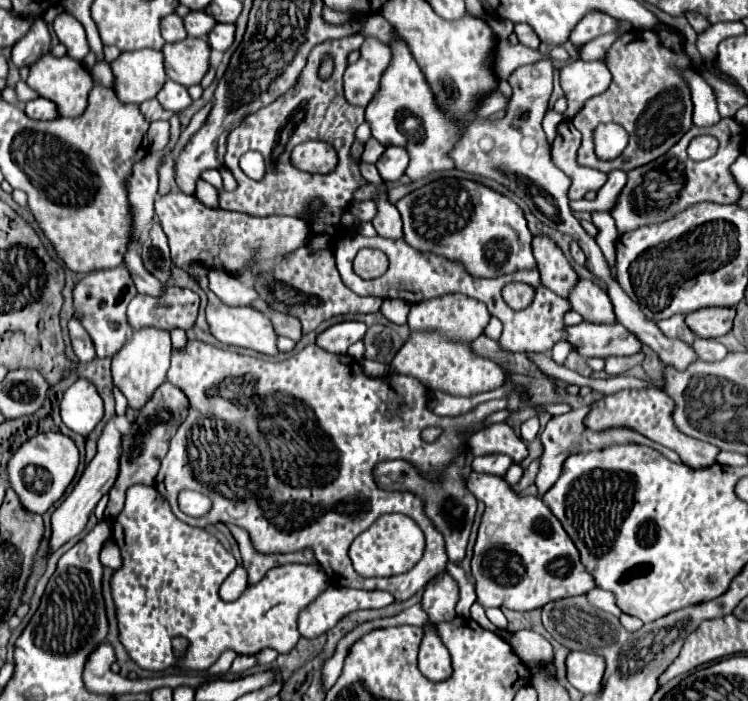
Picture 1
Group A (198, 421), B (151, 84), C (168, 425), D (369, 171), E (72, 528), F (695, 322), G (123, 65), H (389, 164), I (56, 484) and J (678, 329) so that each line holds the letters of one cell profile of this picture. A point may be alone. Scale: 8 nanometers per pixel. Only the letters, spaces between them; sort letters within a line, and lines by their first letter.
A
B G
C
D
E
F
H
I
J

